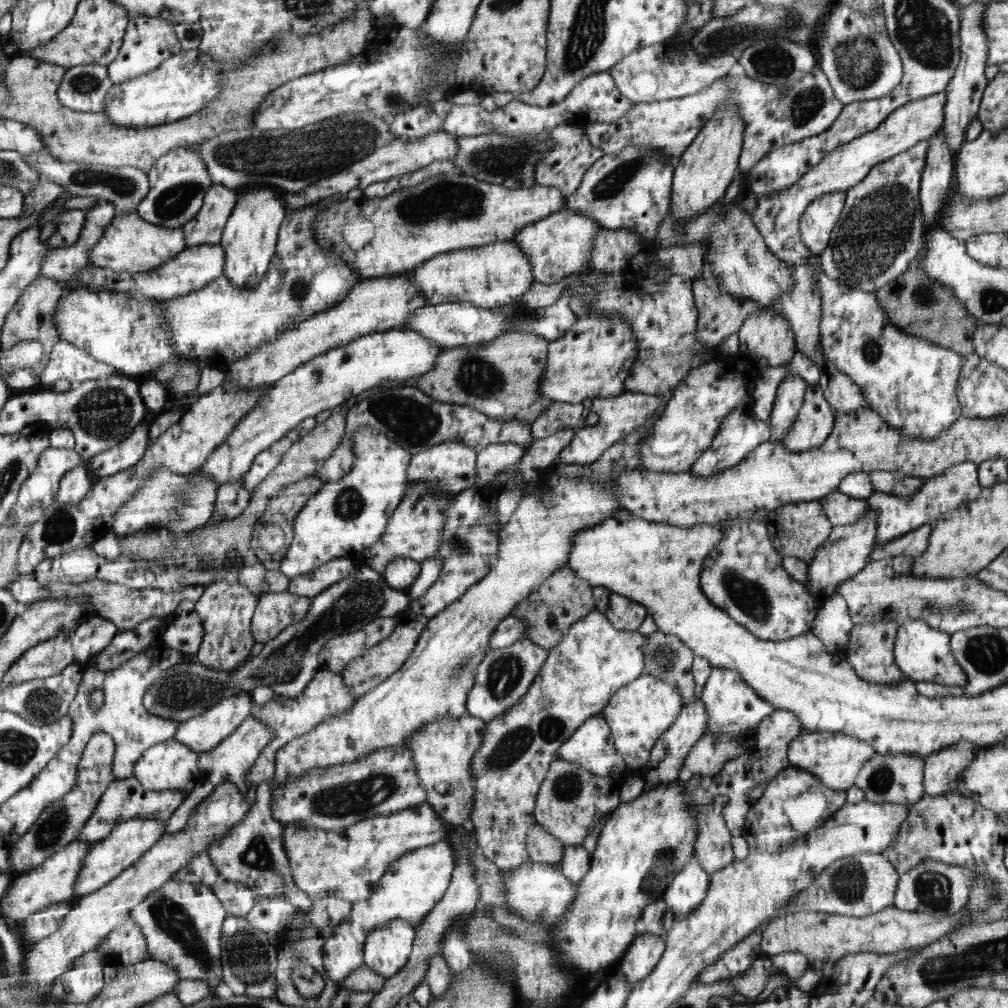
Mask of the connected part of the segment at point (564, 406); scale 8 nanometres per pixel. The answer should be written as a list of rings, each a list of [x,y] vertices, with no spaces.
[[[554,402],[531,424],[532,434],[538,440],[553,436],[560,428],[577,429],[586,413],[582,403]]]

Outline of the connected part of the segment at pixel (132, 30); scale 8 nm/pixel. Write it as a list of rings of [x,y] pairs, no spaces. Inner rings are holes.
[[[148,15],[130,16],[126,37],[120,47],[119,56],[107,66],[107,72],[114,83],[122,83],[136,76],[146,74],[161,66],[162,61],[182,51],[180,39],[174,31],[174,24],[160,17]]]

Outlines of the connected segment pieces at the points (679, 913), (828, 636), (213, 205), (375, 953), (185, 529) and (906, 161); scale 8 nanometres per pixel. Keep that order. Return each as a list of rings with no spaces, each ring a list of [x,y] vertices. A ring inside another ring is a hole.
[[[692,860],[672,879],[663,901],[677,918],[684,918],[703,902],[710,882],[711,875],[697,860]]]
[[[833,593],[819,602],[810,631],[822,640],[828,653],[832,654],[840,650],[838,646],[846,648],[853,626],[846,599],[840,593]]]
[[[213,182],[206,194],[202,210],[183,226],[187,233],[187,247],[221,244],[227,220],[235,210],[237,202],[237,190]]]
[[[401,919],[392,920],[386,926],[367,937],[365,965],[384,978],[394,976],[411,958],[414,928]]]
[[[168,468],[152,470],[152,486],[142,486],[132,500],[128,500],[114,516],[109,527],[118,538],[136,533],[148,525],[158,524],[167,527],[172,534],[189,533],[203,525],[212,516],[217,500],[217,486],[214,480],[204,474],[180,475]]]
[[[929,141],[916,143],[912,148],[876,164],[858,184],[845,190],[844,208],[832,229],[827,247],[818,255],[822,269],[828,277],[843,281],[848,287],[860,289],[862,292],[876,292],[908,270],[908,264],[920,250],[922,238],[929,231],[924,229],[920,207],[920,180],[928,147]]]

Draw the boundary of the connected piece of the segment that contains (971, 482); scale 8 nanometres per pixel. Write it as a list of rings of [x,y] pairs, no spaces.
[[[973,462],[958,463],[948,467],[942,474],[927,478],[922,486],[910,497],[898,497],[896,493],[874,491],[868,498],[871,508],[876,511],[876,540],[888,543],[900,535],[904,535],[924,525],[932,525],[944,518],[944,513],[962,507],[978,498],[982,485],[978,480],[977,464]]]

